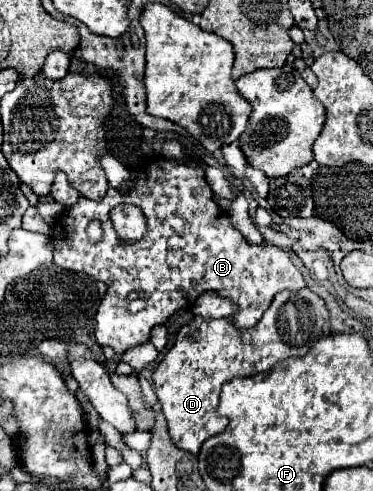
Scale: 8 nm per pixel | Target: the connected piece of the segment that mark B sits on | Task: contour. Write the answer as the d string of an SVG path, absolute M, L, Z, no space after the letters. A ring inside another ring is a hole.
M173 159L153 161L153 163L149 163L149 165L141 167L141 169L137 169L137 181L135 181L135 185L133 185L133 189L131 189L129 193L121 193L121 191L109 187L109 191L107 191L107 195L105 195L103 201L91 201L91 199L81 197L79 203L73 205L71 209L67 209L67 211L61 215L61 219L55 223L53 247L55 247L55 265L59 265L59 267L63 267L63 269L67 269L67 271L85 273L85 275L89 275L89 277L93 277L93 279L97 279L97 281L103 281L103 283L111 283L111 285L107 285L107 293L105 293L105 297L103 297L103 301L101 301L101 305L99 305L99 315L95 317L95 319L97 319L95 335L97 335L97 343L99 343L99 345L109 345L109 347L115 349L115 353L125 353L125 351L131 349L133 345L147 343L147 341L149 341L149 333L151 333L151 329L153 329L155 325L163 325L163 323L168 321L179 309L191 307L197 297L199 297L201 293L205 293L205 291L217 291L221 297L231 299L231 301L239 307L237 317L233 317L231 321L235 323L237 329L249 329L249 327L253 327L253 325L261 319L261 315L269 309L273 297L275 297L279 291L285 291L285 289L289 289L289 291L299 291L299 289L305 287L305 279L303 279L301 271L293 265L291 257L289 257L281 247L277 247L277 245L273 245L273 243L269 243L269 241L263 241L261 245L251 245L251 243L241 235L241 231L237 231L237 229L233 227L229 215L227 215L225 211L221 211L219 205L213 201L213 191L211 191L211 187L207 185L205 173L201 171L199 165L195 165L195 163L179 163L179 161L173 161ZM111 201L133 201L133 203L143 211L143 215L145 215L145 219L147 219L147 233L141 237L141 241L123 243L123 241L119 239L119 235L115 233L113 225L111 225L111 217L109 217L109 213L111 213ZM93 219L99 219L101 225L107 225L107 229L103 231L101 241L97 241L97 243L91 243L89 237L87 237L87 225L89 225Z

